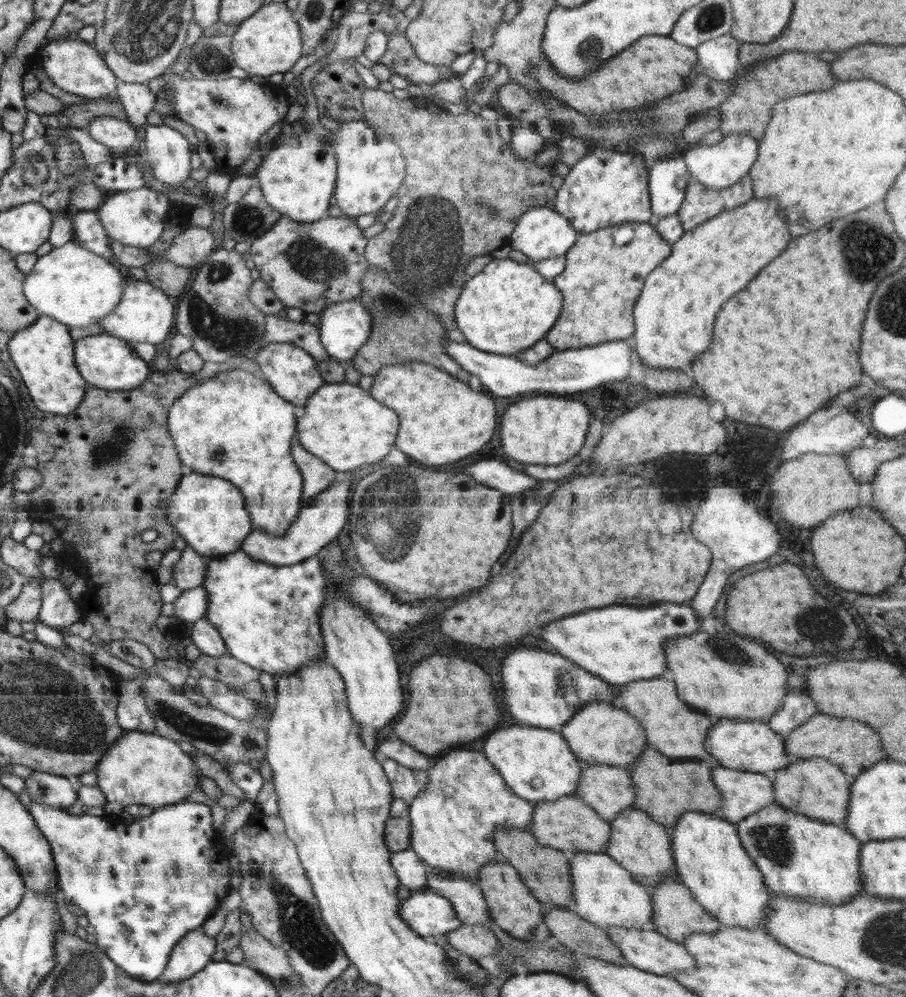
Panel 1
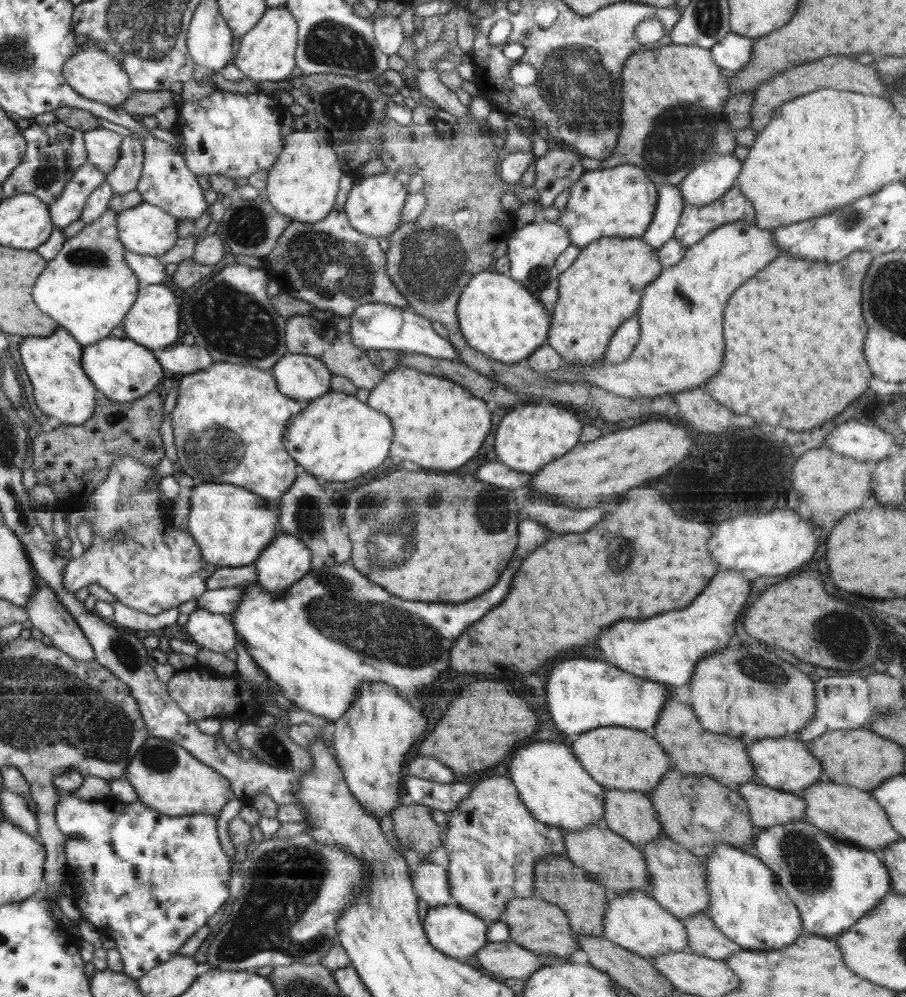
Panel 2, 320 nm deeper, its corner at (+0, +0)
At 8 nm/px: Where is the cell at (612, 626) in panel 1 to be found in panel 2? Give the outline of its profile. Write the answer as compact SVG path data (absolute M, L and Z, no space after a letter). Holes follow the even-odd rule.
M725 570L716 574L706 590L684 610L666 612L664 616L654 616L642 622L618 622L612 628L606 628L600 634L600 652L611 665L617 666L634 676L651 681L664 683L668 686L688 684L694 674L695 666L702 661L703 657L724 650L734 636L734 622L740 616L746 598L750 594L750 582L746 580L742 571Z

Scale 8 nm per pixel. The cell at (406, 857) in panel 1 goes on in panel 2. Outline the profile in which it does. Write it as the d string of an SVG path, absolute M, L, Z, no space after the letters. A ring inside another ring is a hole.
M421 862L415 870L412 870L411 879L416 896L425 900L429 907L442 906L450 900L449 876L445 866L434 862Z

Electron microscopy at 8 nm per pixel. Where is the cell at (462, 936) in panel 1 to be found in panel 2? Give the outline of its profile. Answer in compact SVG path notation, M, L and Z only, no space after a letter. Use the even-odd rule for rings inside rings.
M512 941L488 942L476 956L478 962L497 978L526 980L543 966L536 953Z

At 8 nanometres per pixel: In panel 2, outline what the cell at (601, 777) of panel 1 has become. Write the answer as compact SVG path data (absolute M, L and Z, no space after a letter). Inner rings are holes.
M606 788L604 794L605 811L602 824L612 832L622 835L638 849L642 849L645 844L652 842L655 838L663 836L659 814L648 796L644 793L618 790L616 788Z

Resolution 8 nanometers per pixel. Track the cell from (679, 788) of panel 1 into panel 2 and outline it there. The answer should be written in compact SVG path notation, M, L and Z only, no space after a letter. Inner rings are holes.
M678 770L666 772L662 784L658 784L655 790L656 792L652 791L649 796L653 807L659 814L662 835L680 843L688 852L694 853L694 856L703 859L708 857L713 852L712 848L717 844L728 844L734 848L754 853L755 835L759 829L752 824L749 808L738 790L729 789L708 775L686 775Z

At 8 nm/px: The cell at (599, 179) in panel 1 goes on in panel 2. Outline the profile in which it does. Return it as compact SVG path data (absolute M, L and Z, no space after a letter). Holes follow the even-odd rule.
M635 164L586 171L570 187L570 198L557 222L566 228L571 244L578 248L606 236L638 238L653 219L658 197L658 185Z

